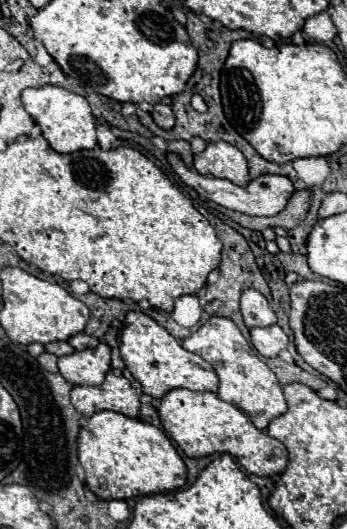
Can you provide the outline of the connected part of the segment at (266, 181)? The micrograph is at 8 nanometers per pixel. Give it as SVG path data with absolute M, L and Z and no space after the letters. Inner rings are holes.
M167 155L167 157L169 157L171 167L177 171L177 175L179 175L189 187L193 187L201 197L211 199L211 201L215 201L217 205L223 205L223 207L227 207L227 209L233 209L233 211L239 211L239 213L245 213L245 215L263 215L263 217L265 217L265 215L277 215L277 213L281 213L281 211L287 207L291 195L295 193L295 187L293 187L293 183L291 183L291 179L289 179L289 177L283 177L283 175L265 173L265 175L259 175L257 179L253 179L247 187L239 187L239 185L235 185L235 183L231 183L231 181L227 181L227 179L207 177L207 175L199 175L197 171L187 169L187 167L179 161L177 155Z

